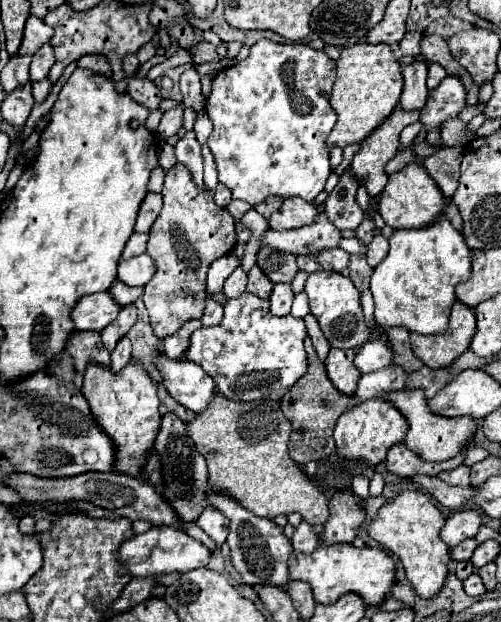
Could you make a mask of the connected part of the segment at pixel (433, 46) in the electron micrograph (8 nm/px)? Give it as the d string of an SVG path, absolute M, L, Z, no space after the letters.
M432 34L432 36L424 36L420 42L420 50L422 50L422 58L428 62L438 62L448 76L456 76L460 78L460 82L464 84L466 92L468 92L468 104L474 106L478 102L478 86L474 84L474 80L470 78L470 74L456 64L456 60L450 56L448 44L444 38Z

